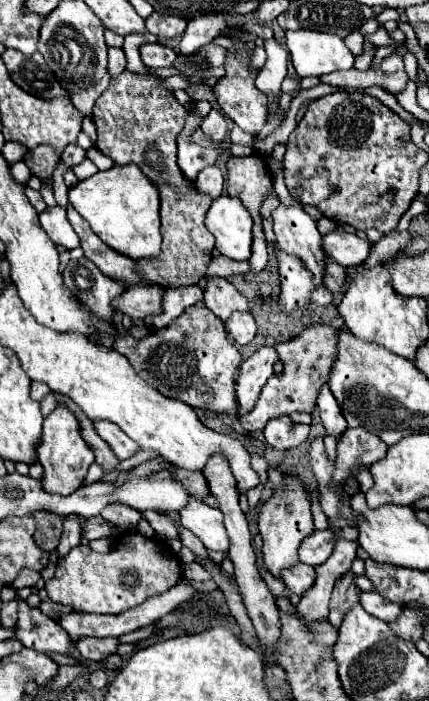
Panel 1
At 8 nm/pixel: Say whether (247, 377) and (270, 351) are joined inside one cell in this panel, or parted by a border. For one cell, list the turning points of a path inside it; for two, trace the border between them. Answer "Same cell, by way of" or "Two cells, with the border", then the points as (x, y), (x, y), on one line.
Same cell, by way of (251, 376), (258, 366)

